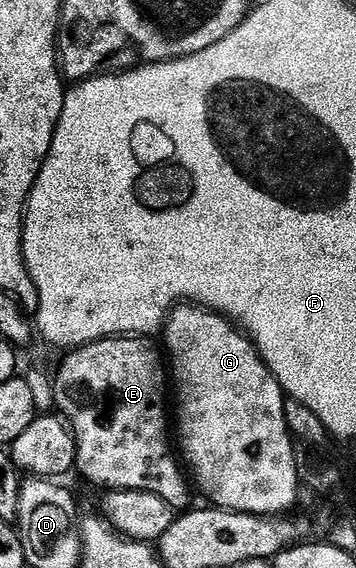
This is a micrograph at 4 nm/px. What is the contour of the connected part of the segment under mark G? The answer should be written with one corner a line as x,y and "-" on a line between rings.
199,305
171,308
162,328
163,335
163,350
174,384
174,403
176,399
174,435
178,440
179,454
195,486
196,483
200,486
201,493
212,502
209,504
213,508
222,511
261,517
280,517
291,512
288,510
295,505
302,484
296,472
297,448
284,416
286,396
280,382
268,372
251,339
231,319

